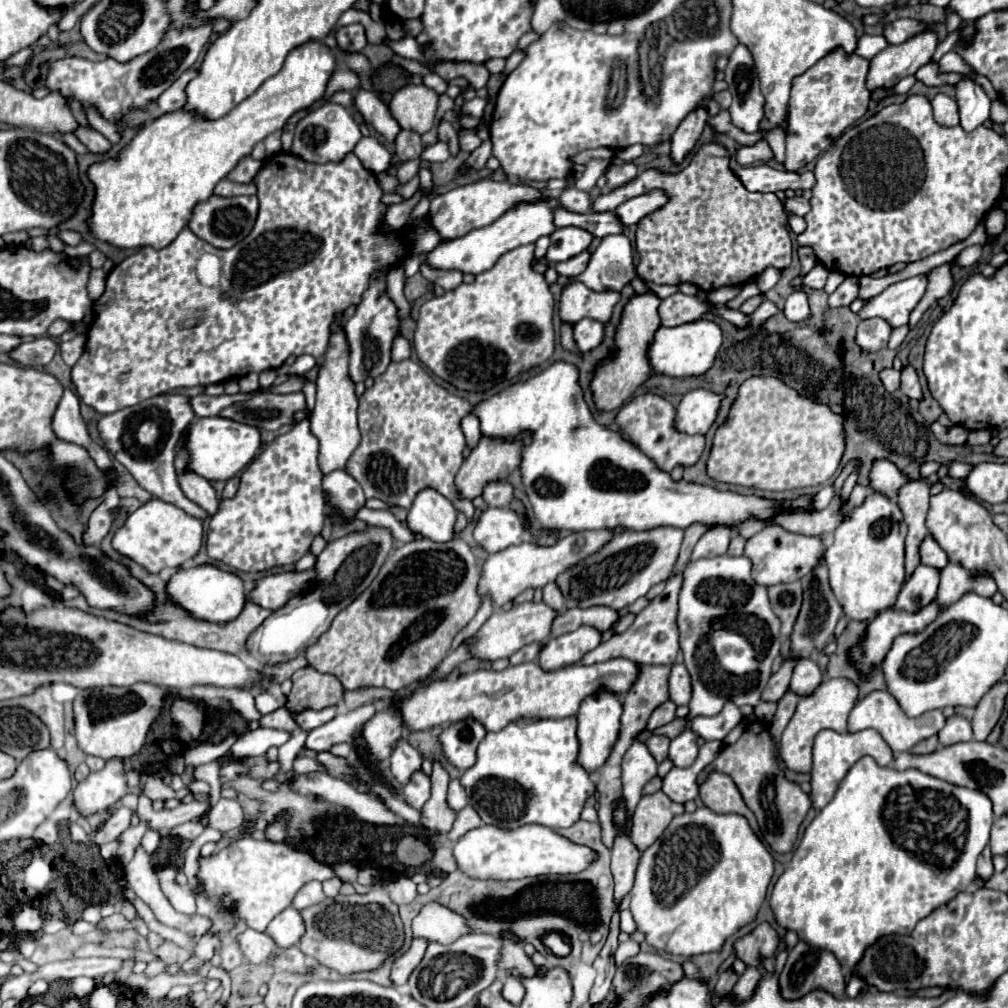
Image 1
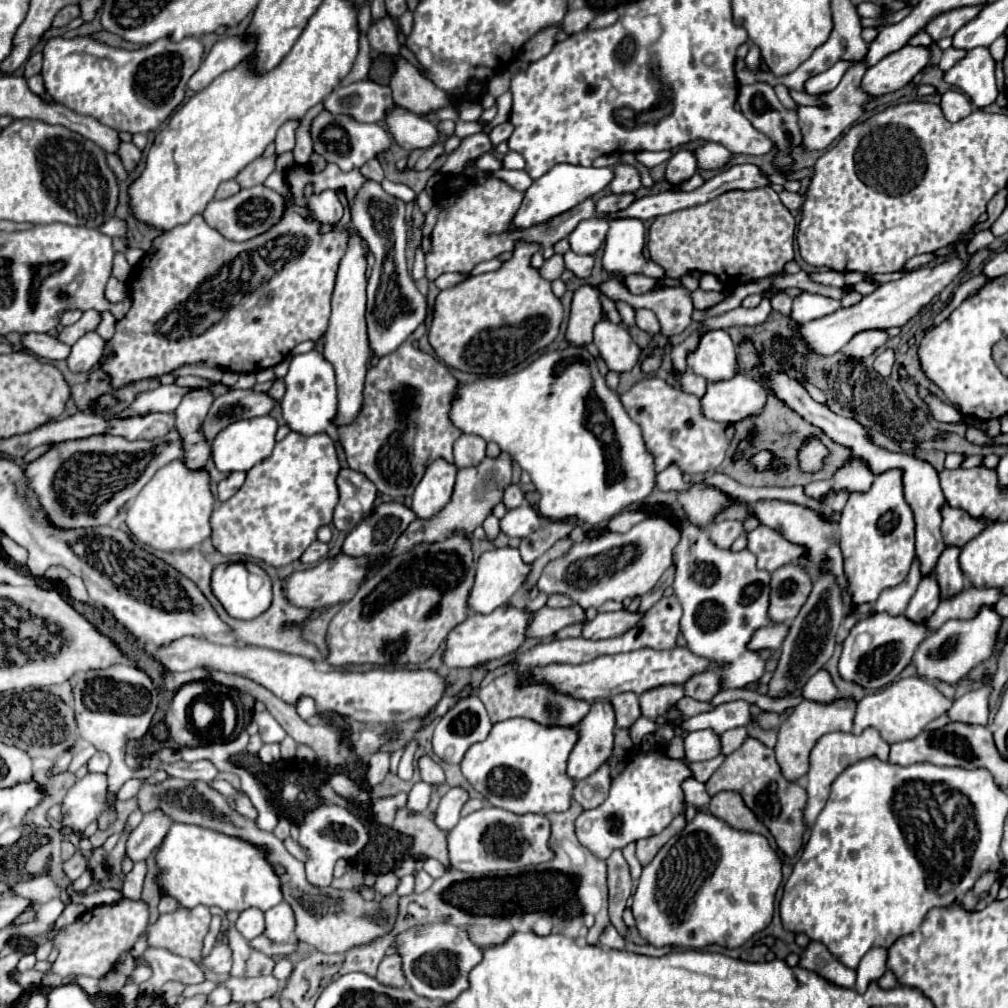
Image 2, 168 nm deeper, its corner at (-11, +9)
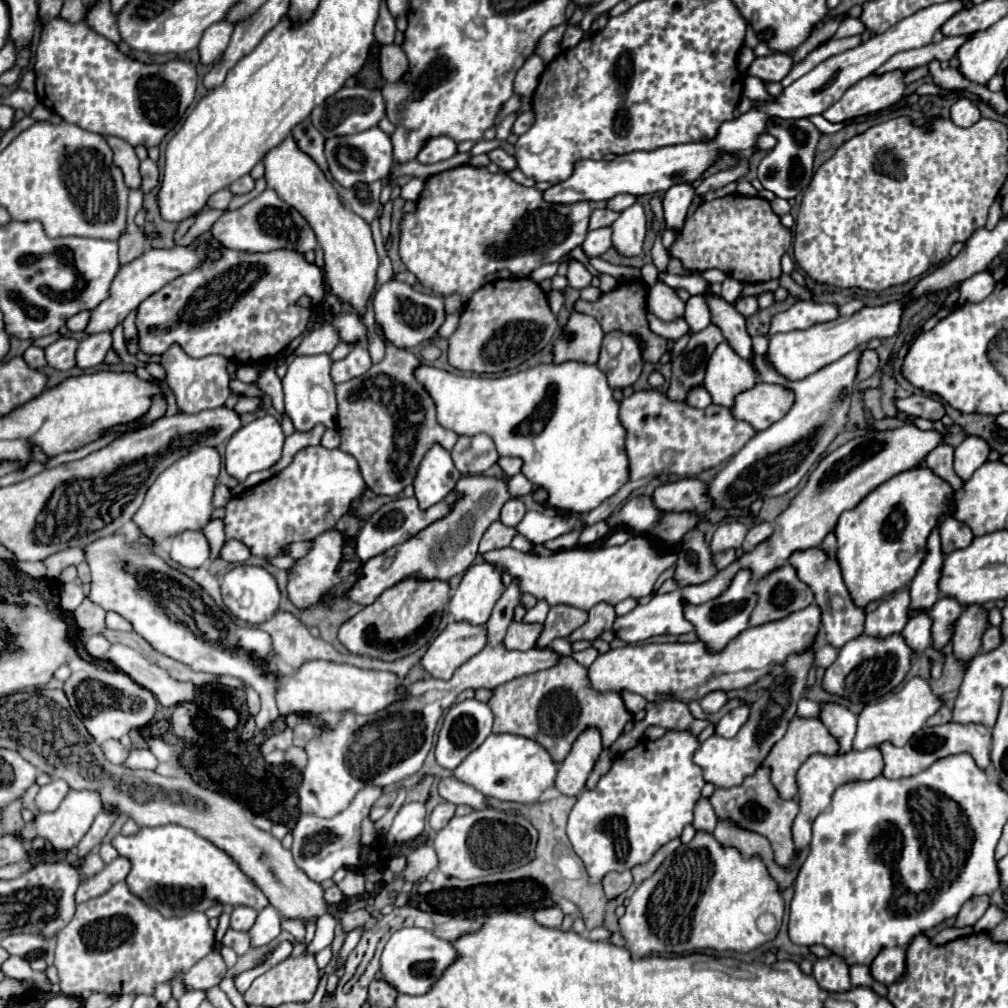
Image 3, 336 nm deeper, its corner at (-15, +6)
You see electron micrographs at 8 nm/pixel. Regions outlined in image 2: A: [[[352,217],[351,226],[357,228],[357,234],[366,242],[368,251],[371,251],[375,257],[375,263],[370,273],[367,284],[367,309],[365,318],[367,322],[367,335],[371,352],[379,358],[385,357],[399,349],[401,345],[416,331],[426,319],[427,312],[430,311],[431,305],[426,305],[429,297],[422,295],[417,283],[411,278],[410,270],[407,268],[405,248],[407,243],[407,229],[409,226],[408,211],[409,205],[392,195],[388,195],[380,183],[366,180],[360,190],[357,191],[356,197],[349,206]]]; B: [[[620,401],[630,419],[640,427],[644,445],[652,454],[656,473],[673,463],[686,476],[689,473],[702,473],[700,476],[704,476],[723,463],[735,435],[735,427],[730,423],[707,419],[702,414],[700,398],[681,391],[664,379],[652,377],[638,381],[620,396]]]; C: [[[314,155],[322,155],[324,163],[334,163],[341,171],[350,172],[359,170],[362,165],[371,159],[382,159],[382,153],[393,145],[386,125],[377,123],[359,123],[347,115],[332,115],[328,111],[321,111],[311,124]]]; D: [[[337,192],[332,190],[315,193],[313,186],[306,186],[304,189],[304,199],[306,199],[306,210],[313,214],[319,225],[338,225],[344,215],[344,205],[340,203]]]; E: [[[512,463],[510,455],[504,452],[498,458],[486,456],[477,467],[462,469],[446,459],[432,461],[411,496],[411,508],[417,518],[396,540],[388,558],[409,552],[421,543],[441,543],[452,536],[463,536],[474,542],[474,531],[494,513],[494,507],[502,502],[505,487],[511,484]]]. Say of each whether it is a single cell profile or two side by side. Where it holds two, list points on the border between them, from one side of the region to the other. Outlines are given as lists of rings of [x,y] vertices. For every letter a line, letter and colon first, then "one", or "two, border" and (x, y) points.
A: one
B: one
C: one
D: one
E: two, border (458, 469), (448, 502), (429, 518), (417, 518)

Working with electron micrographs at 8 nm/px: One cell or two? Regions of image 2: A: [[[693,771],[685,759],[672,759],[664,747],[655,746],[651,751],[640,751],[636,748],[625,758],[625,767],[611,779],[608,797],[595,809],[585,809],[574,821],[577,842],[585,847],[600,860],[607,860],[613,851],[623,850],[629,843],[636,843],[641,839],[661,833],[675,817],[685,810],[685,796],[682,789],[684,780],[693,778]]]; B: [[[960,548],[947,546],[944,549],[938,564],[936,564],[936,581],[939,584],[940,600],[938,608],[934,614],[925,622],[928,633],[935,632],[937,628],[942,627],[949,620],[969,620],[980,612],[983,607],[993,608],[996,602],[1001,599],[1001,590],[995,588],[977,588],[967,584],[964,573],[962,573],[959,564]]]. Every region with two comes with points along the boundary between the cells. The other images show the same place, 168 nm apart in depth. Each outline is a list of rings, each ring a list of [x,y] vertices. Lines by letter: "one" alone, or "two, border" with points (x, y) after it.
A: one
B: two, border (968, 586), (954, 596), (941, 600)

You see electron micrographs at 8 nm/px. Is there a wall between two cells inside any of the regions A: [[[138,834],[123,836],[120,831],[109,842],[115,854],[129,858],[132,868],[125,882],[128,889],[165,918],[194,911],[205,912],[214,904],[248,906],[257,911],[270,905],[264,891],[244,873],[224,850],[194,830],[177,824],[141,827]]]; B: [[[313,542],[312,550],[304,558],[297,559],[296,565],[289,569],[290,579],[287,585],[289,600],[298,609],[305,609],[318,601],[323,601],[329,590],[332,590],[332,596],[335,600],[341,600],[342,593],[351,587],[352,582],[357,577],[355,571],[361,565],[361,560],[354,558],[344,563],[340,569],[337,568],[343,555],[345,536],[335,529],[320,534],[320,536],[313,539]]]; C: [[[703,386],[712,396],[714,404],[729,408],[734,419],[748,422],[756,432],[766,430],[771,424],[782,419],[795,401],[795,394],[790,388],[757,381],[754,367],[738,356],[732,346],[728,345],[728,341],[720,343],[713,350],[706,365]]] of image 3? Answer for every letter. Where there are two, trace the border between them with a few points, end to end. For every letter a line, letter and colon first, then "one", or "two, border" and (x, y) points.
A: one
B: one
C: two, border (756, 380), (754, 385), (742, 390), (733, 399), (730, 408)

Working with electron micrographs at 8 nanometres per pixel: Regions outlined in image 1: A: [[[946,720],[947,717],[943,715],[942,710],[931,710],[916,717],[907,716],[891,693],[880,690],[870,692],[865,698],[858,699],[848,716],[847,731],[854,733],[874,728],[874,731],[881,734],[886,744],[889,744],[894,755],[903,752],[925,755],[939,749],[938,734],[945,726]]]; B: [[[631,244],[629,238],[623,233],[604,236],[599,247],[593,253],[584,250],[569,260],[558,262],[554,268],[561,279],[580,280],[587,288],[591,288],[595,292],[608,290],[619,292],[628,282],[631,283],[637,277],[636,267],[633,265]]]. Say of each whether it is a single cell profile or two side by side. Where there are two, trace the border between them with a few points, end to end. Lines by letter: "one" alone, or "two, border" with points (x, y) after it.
A: two, border (937, 735), (931, 735), (919, 741), (910, 751)
B: two, border (591, 253), (583, 271), (575, 277), (567, 279)

